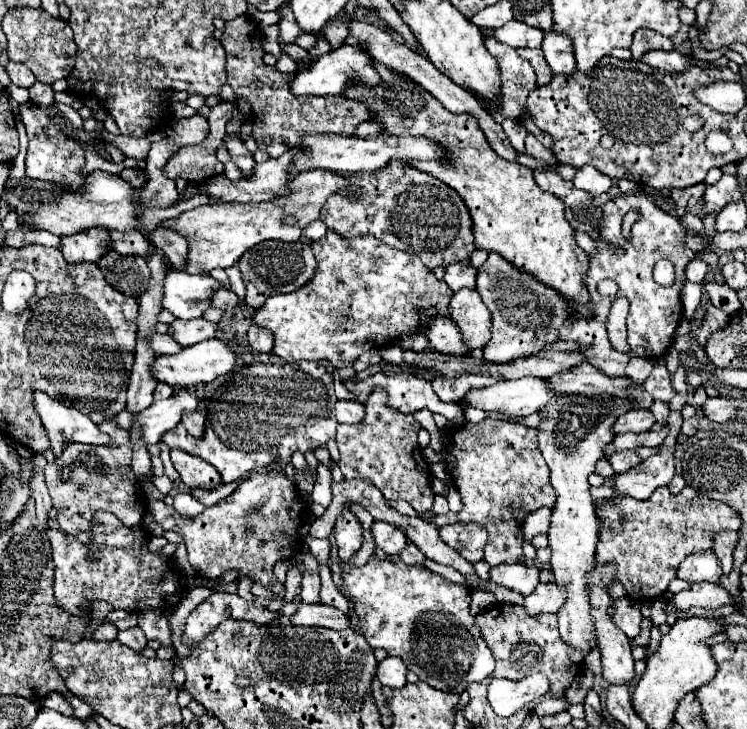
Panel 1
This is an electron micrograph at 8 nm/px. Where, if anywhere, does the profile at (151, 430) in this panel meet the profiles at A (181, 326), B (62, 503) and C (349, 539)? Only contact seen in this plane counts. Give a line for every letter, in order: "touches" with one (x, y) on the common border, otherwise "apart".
A: apart
B: touches (119, 425)
C: apart

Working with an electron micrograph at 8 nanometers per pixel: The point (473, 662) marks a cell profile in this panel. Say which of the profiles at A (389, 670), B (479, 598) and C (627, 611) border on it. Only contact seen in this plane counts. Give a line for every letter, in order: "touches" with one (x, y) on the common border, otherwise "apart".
A: touches (401, 659)
B: touches (469, 605)
C: apart

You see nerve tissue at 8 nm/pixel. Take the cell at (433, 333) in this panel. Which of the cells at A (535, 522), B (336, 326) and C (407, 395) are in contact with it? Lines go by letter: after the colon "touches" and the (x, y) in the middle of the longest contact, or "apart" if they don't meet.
A: apart
B: touches (435, 318)
C: apart

